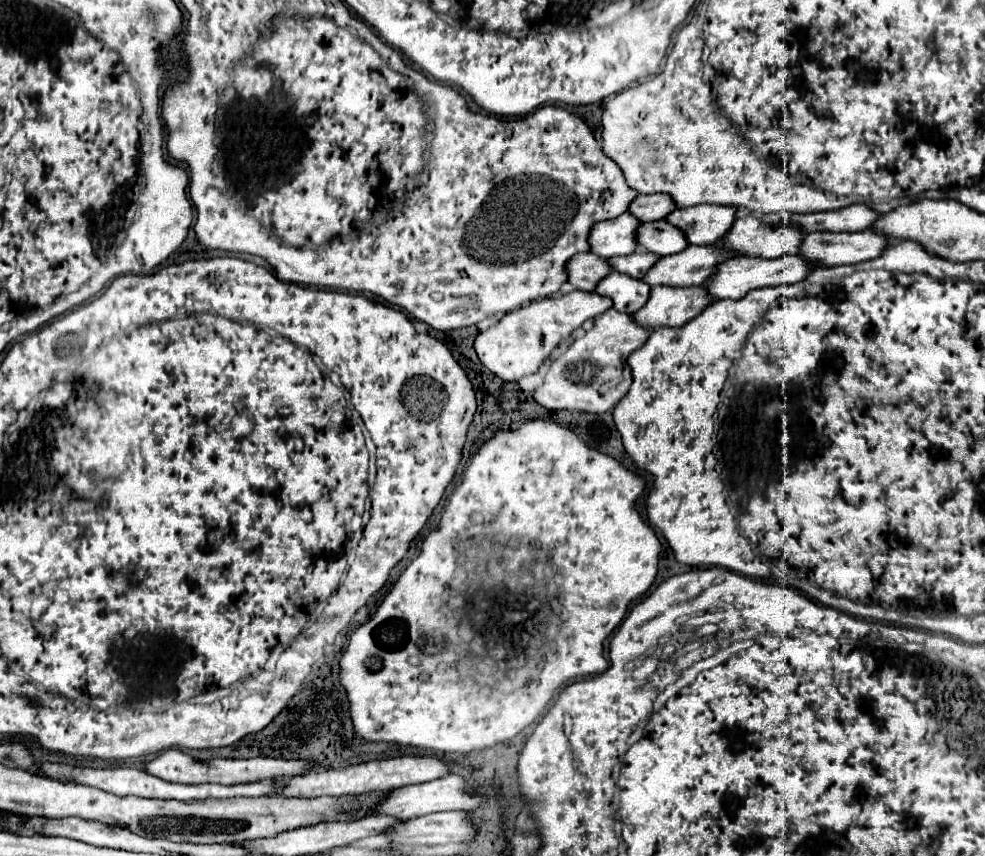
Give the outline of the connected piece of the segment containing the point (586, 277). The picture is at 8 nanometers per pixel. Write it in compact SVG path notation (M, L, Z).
M587 252L575 254L567 260L567 282L577 290L593 290L603 276L607 276L611 268L607 268L607 260Z

